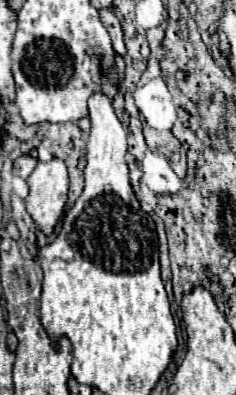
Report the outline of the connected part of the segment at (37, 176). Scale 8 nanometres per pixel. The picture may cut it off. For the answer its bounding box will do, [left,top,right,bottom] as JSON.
[25,159,69,235]

